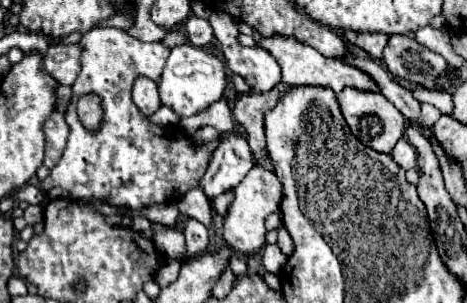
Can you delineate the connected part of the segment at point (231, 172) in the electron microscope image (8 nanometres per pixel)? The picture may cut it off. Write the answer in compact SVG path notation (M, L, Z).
M231 133L229 137L223 137L219 147L213 151L199 187L209 199L215 199L217 195L237 187L237 183L241 183L253 165L253 151L247 139Z

